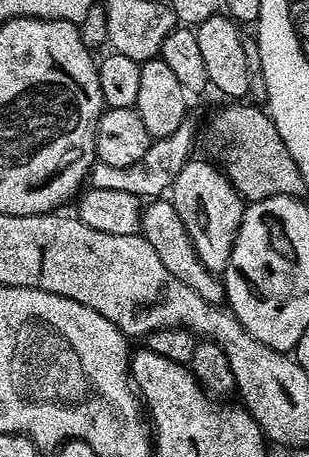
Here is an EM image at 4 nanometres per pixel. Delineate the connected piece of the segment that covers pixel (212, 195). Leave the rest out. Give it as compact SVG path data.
M189 160L182 172L178 172L170 191L170 200L178 216L182 216L182 224L186 224L186 232L194 244L194 252L198 252L198 260L202 260L211 274L220 276L230 260L246 203L219 165L211 161L196 161Z

